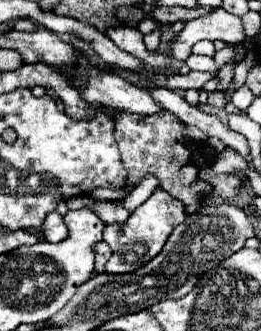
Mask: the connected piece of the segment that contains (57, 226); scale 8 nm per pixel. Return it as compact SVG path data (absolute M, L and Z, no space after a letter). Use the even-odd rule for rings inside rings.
M49 212L41 224L41 236L45 242L61 242L67 236L63 216L59 216L57 212Z

